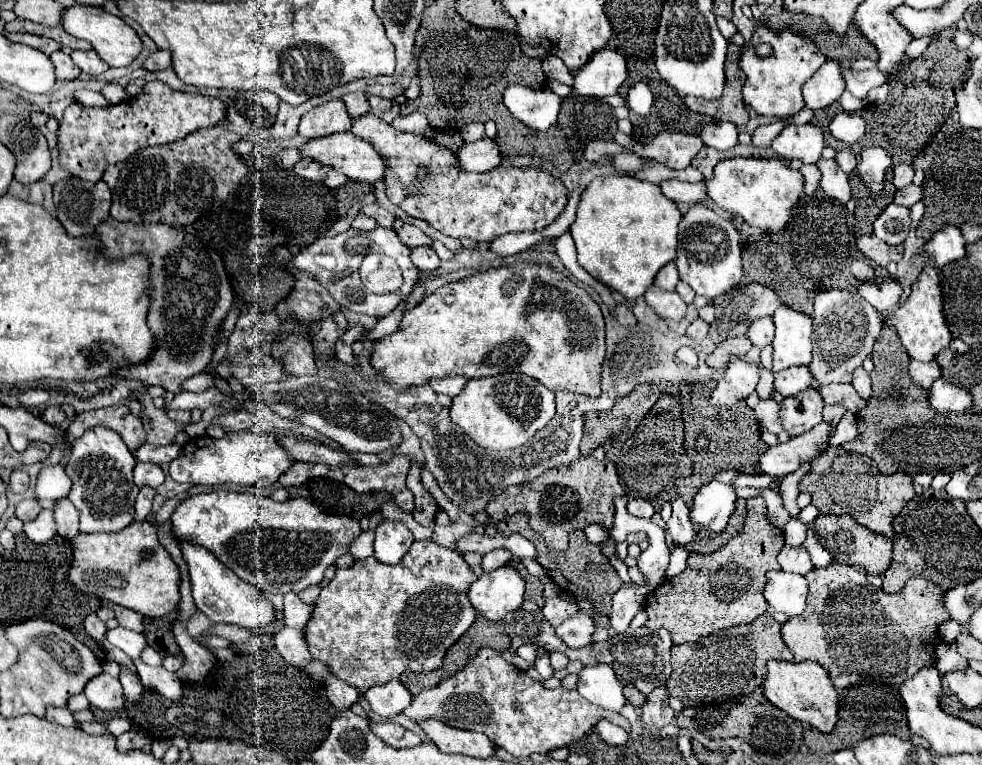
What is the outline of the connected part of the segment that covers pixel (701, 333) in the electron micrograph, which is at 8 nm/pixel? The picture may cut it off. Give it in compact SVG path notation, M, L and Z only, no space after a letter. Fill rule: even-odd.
M697 318L697 320L695 320L693 324L689 324L689 328L687 328L687 336L693 338L693 340L703 340L703 338L707 336L707 332L709 332L709 324L703 322L701 318Z

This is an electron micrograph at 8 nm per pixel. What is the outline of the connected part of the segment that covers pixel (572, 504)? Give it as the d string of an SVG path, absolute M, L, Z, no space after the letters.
M581 456L571 466L553 468L531 482L505 488L503 494L487 504L485 512L489 514L489 524L497 524L515 512L529 512L531 528L545 538L547 546L555 550L567 550L569 532L583 530L593 522L603 524L605 528L613 526L615 494L623 494L615 464L609 460L601 462L593 456Z

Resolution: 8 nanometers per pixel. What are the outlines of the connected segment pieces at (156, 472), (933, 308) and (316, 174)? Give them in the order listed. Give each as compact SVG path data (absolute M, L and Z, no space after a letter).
M137 462L133 476L135 476L135 484L137 484L139 488L143 488L143 486L157 488L157 486L161 486L163 480L165 480L163 470L161 470L157 464L151 464L151 462Z
M927 264L923 272L911 284L909 298L901 304L901 308L889 316L889 324L897 328L899 340L905 346L907 354L915 360L933 360L943 348L947 348L953 340L951 330L947 328L947 320L943 316L943 290L941 290L941 270Z
M301 158L295 166L293 166L293 172L299 176L299 178L305 178L305 180L311 180L311 182L323 182L327 172L331 168L315 162L315 160L309 160L309 158Z

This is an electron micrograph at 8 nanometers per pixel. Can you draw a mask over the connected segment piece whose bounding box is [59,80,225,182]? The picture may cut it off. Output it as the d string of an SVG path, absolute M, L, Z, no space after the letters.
M157 80L145 84L145 94L115 106L89 108L75 102L65 110L65 118L59 128L61 166L73 176L97 182L101 180L107 164L123 162L139 148L175 142L199 128L215 126L223 120L223 116L225 106L219 98L171 90L167 84Z

